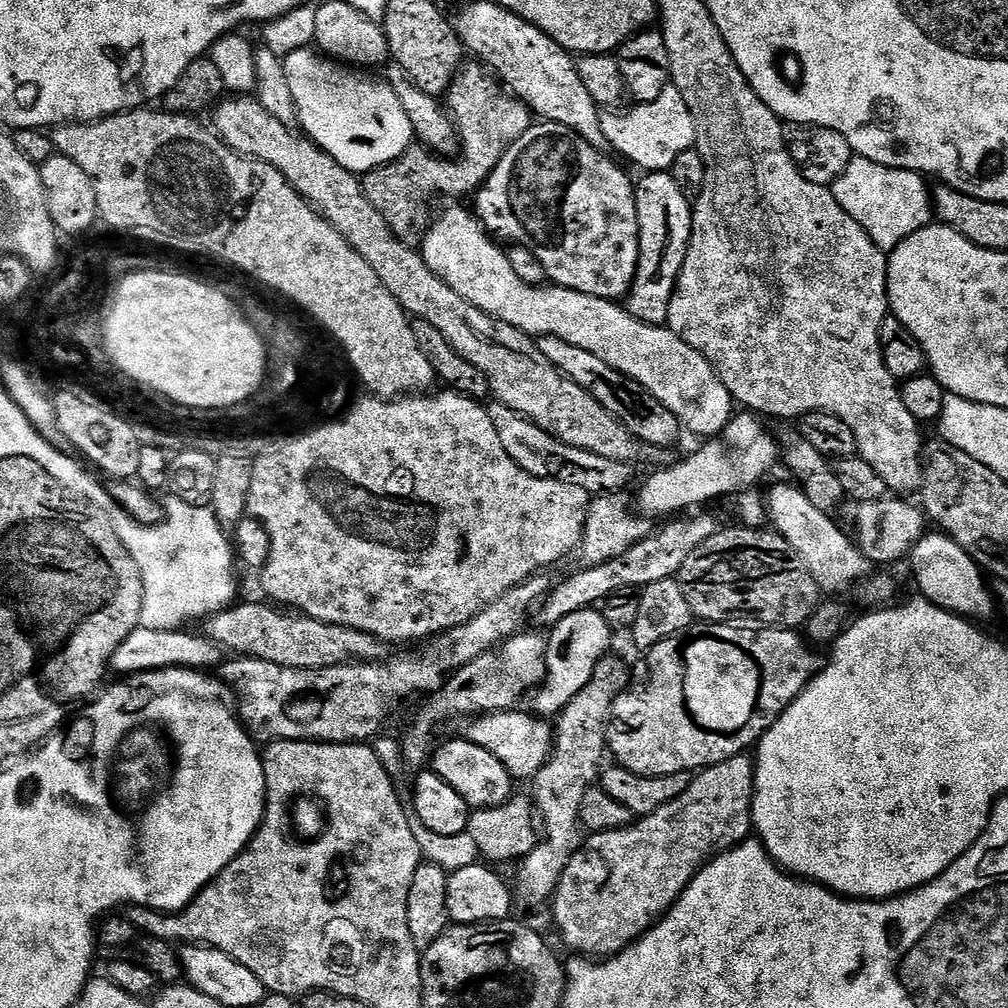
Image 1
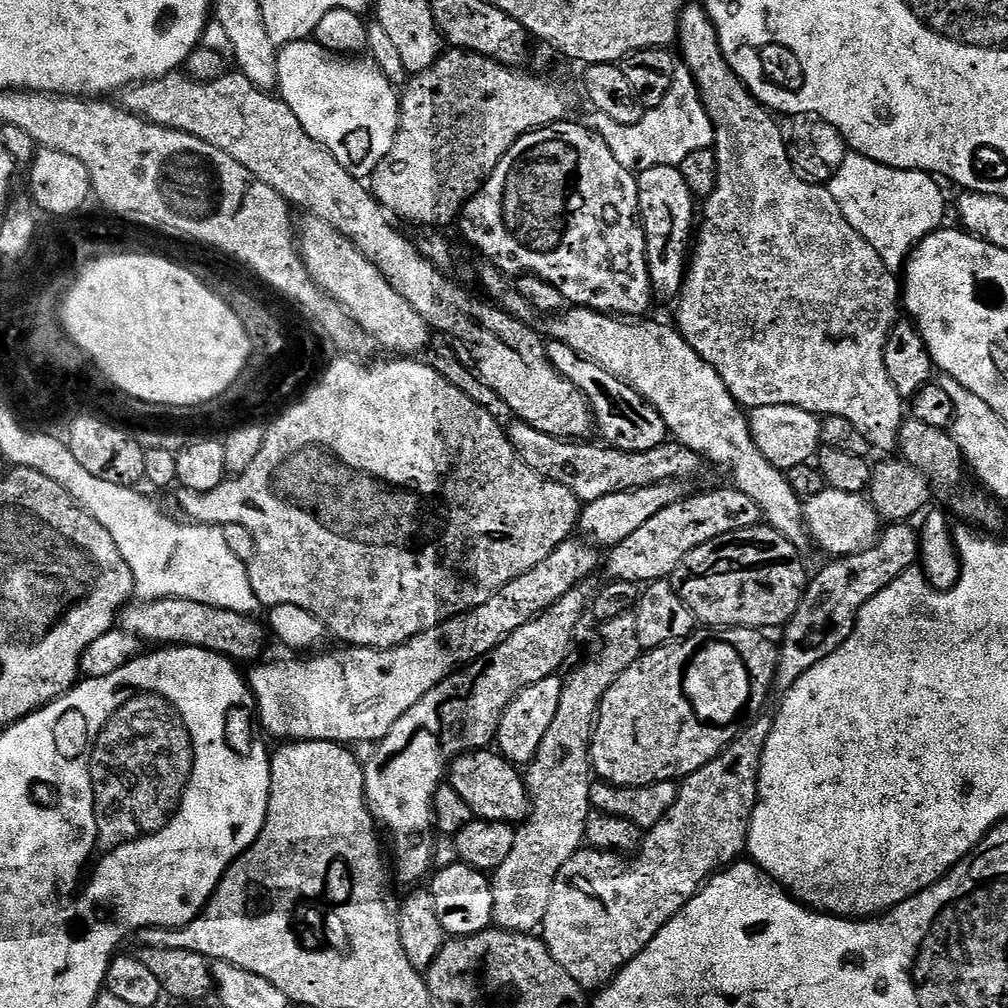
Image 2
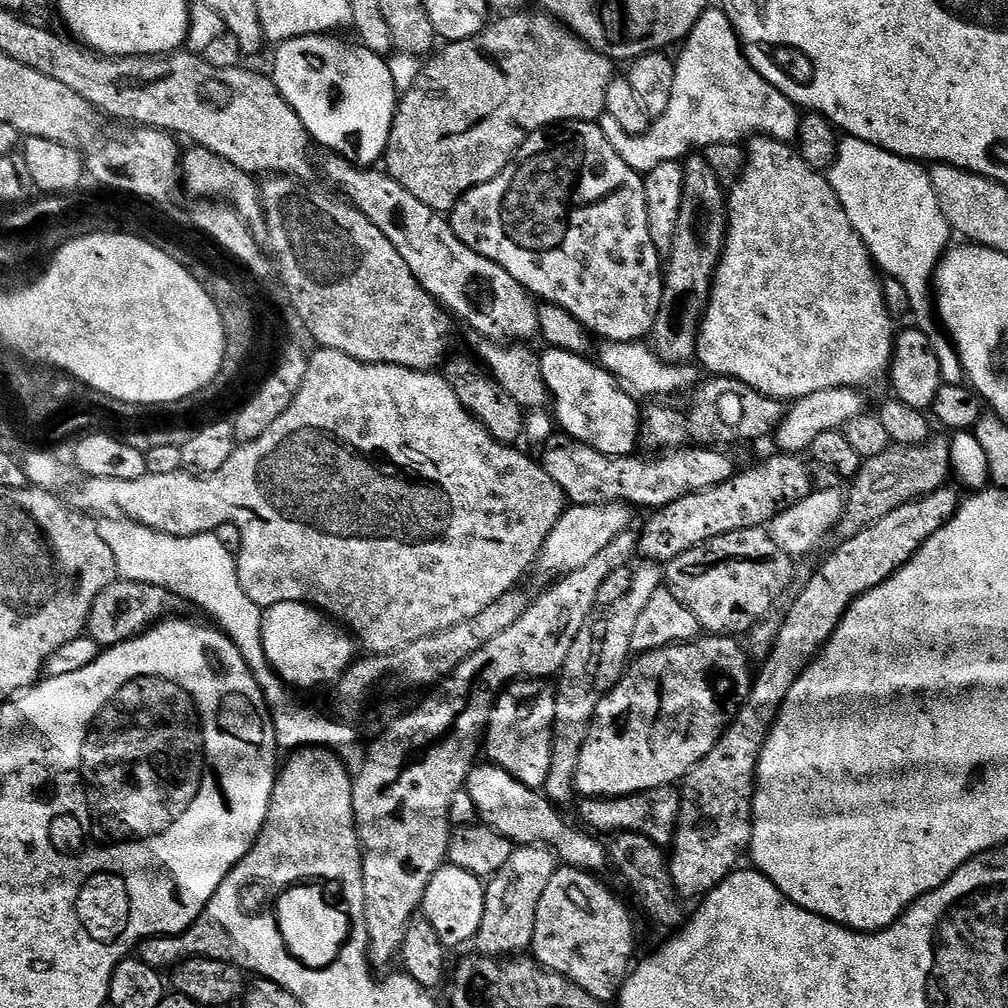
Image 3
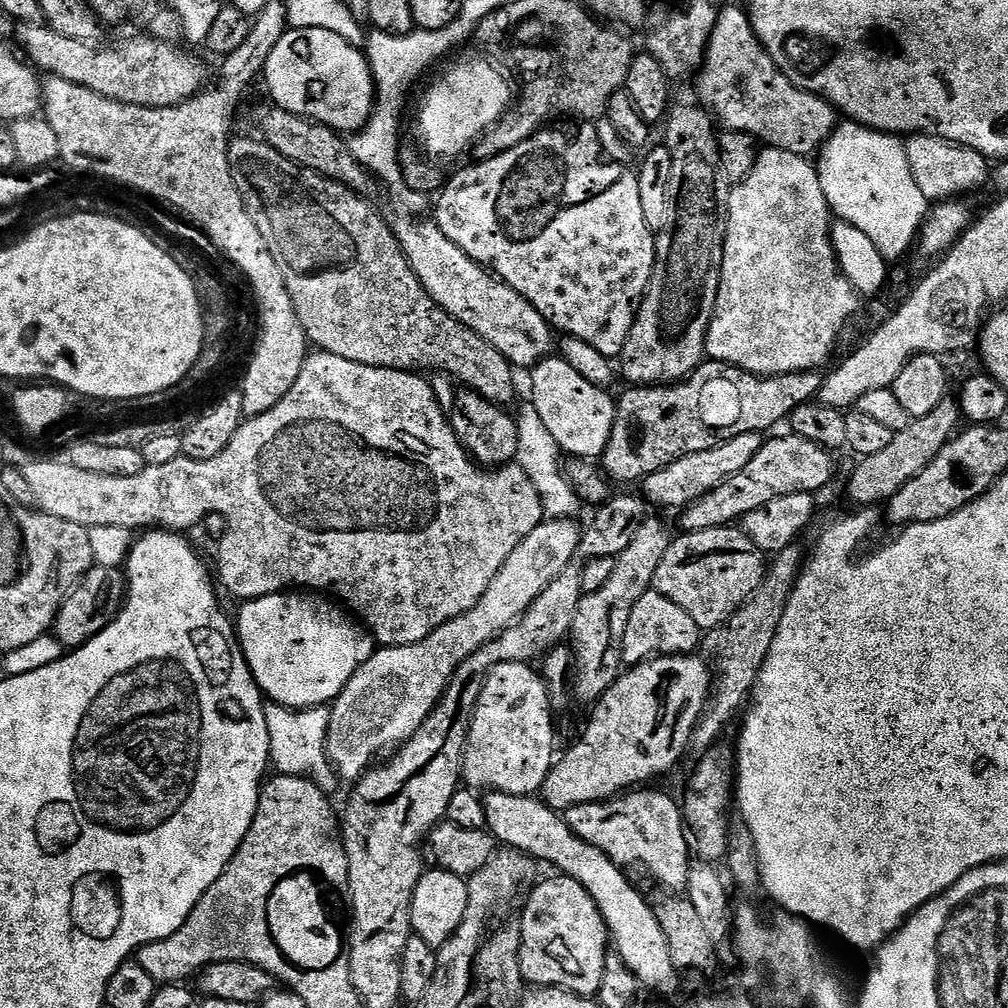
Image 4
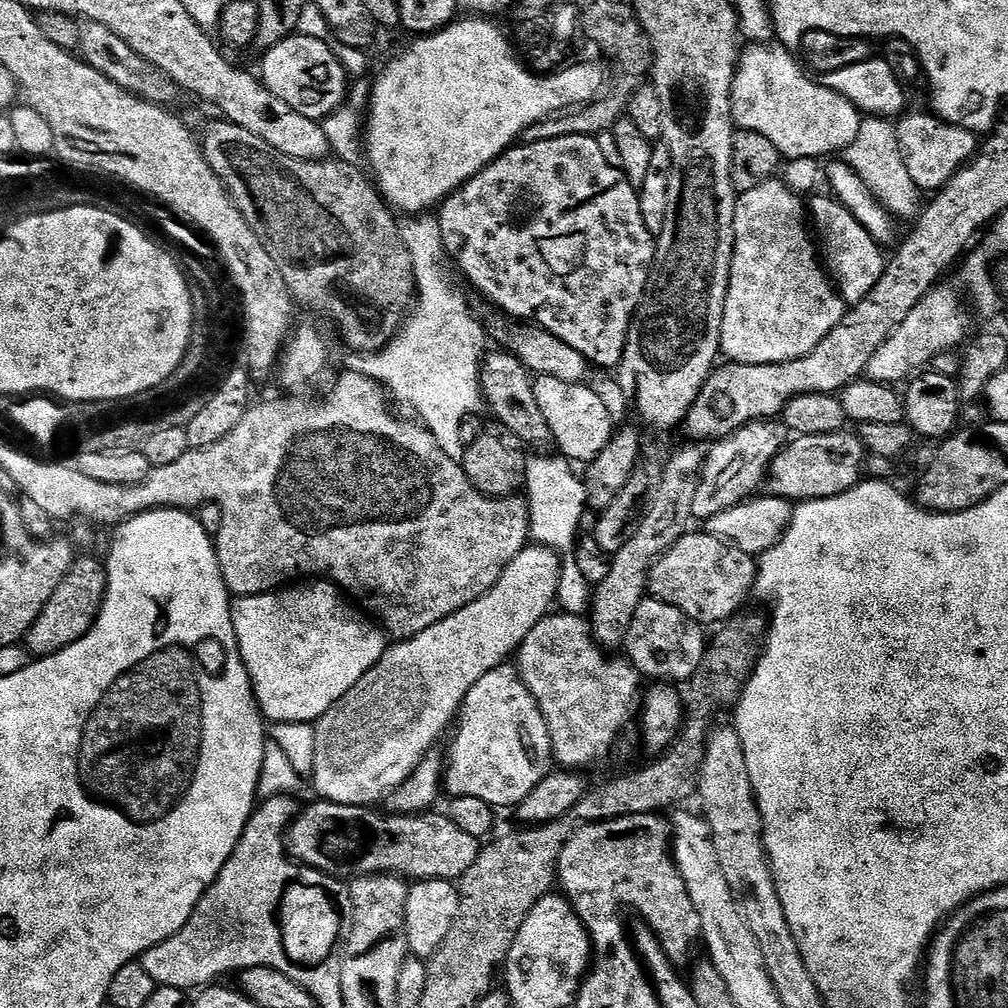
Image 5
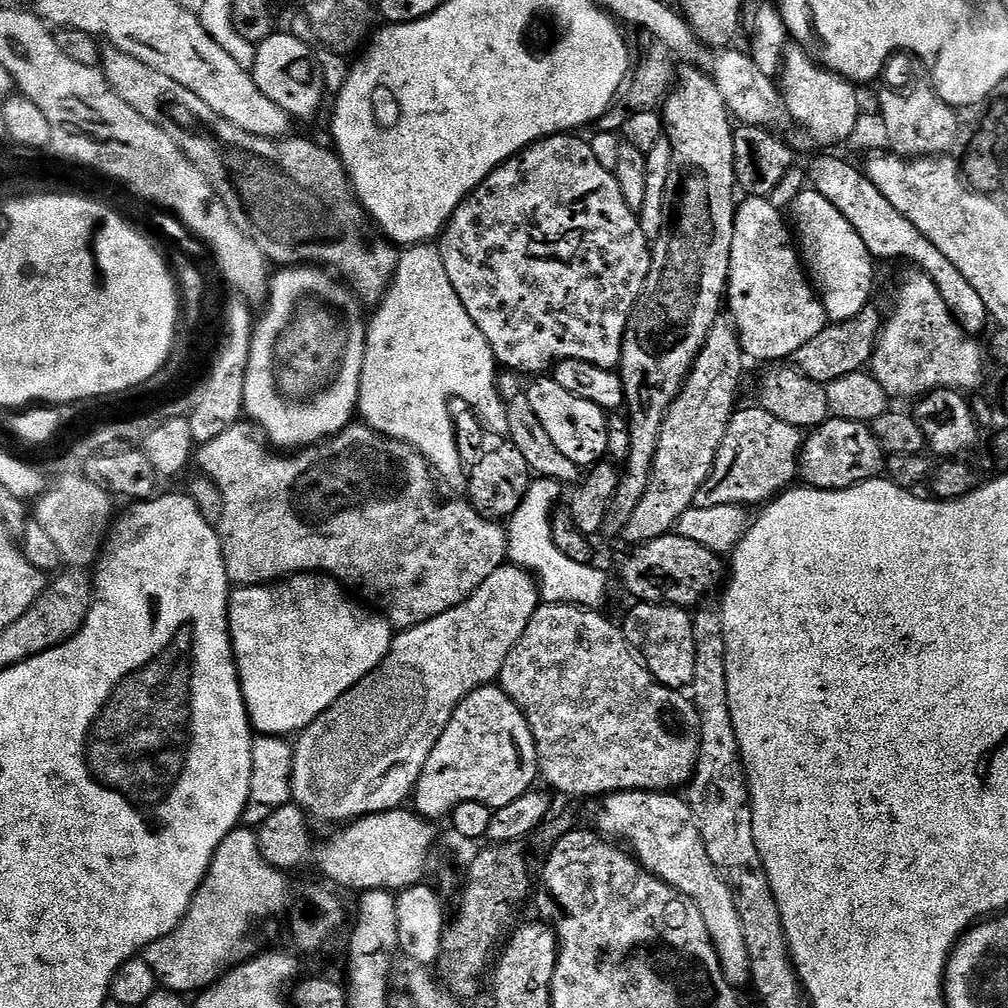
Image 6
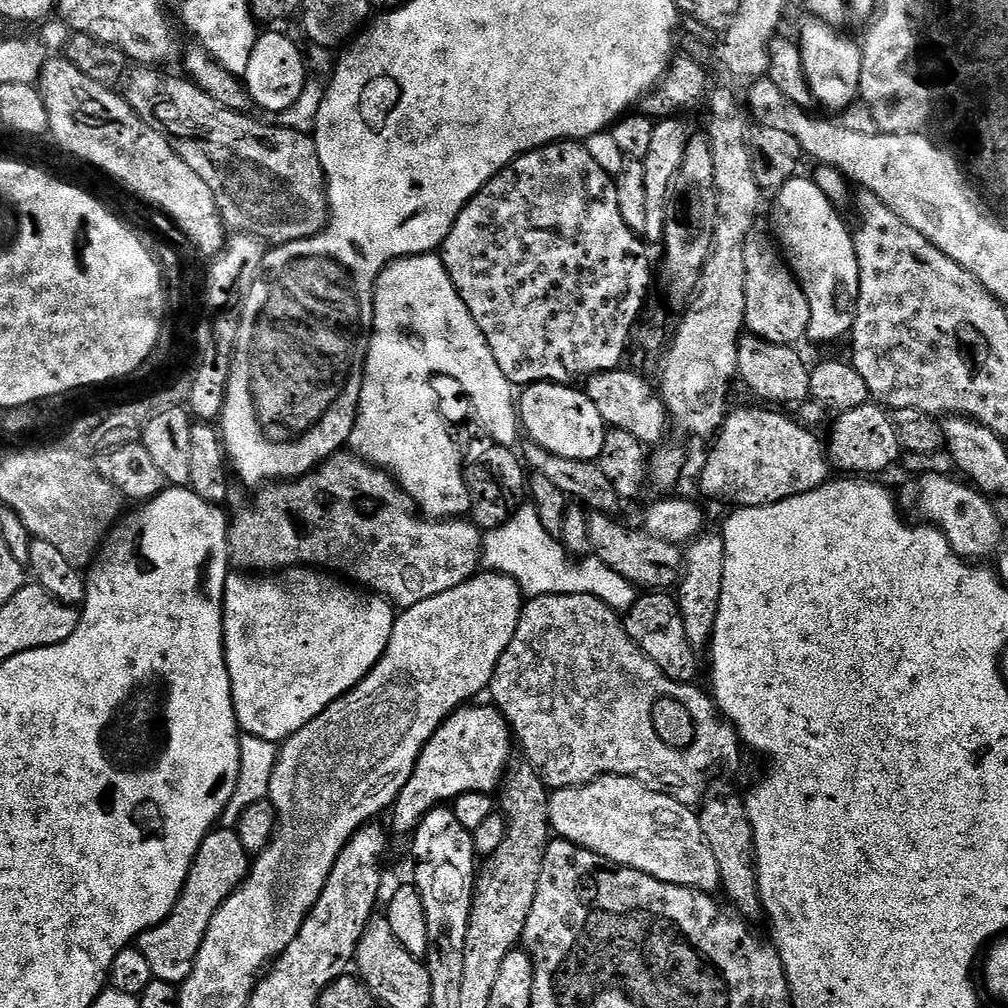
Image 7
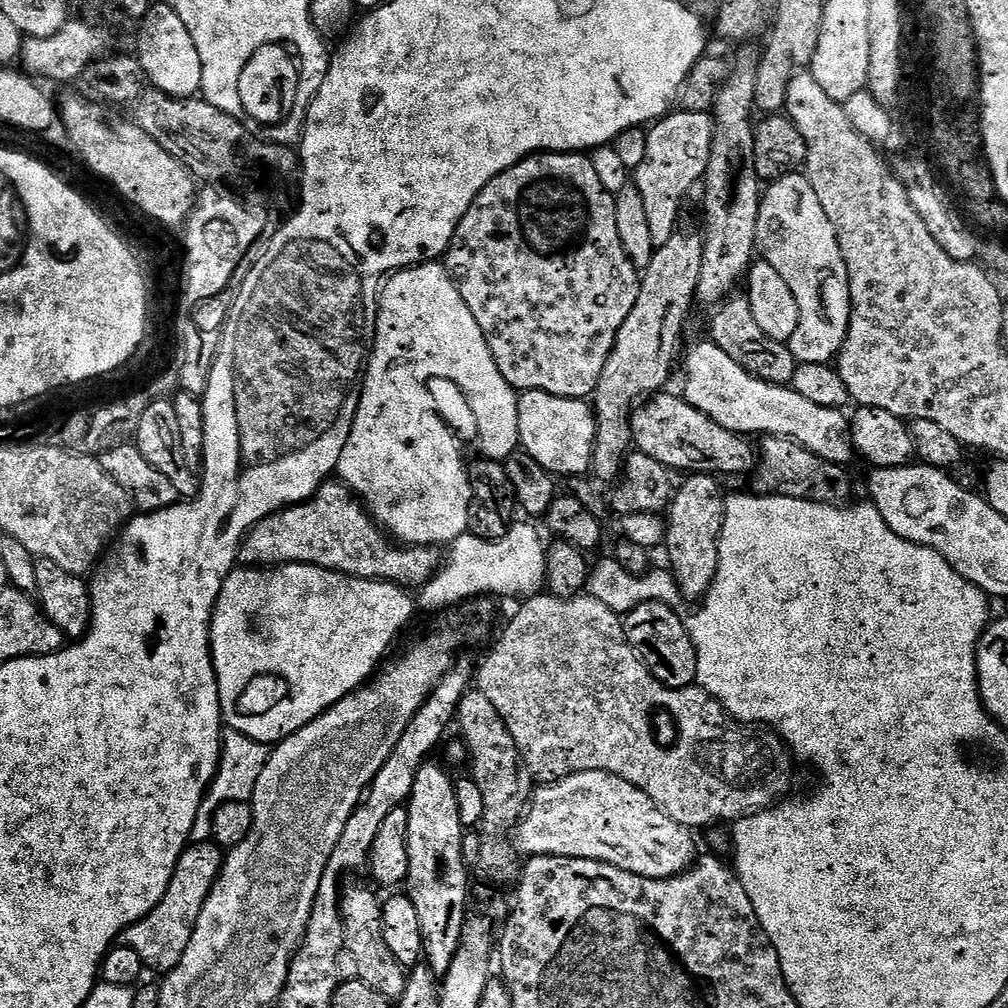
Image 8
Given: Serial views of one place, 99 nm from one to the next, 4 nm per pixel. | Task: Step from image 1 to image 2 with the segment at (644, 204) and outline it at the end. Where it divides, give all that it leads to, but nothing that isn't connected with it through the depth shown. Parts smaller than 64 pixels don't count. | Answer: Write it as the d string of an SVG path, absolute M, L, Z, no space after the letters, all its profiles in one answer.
M654 166L639 173L636 185L640 195L640 224L646 233L652 294L659 303L661 300L671 305L679 297L684 285L686 265L690 260L690 237L698 216L698 204L677 166Z

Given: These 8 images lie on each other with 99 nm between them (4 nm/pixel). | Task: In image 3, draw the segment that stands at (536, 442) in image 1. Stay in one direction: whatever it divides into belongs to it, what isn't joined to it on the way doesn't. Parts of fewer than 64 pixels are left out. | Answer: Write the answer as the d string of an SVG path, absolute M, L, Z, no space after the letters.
M554 434L544 441L544 453L538 456L538 460L573 505L641 504L647 510L655 510L670 502L678 502L678 498L686 498L686 494L701 492L732 479L734 467L731 458L708 447L689 446L664 450L659 454L644 454L648 456L607 456L580 440Z

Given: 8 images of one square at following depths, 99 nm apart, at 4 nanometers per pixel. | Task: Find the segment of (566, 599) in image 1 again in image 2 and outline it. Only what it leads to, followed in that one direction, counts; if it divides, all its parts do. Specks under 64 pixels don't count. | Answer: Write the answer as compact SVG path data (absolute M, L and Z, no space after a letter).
M727 487L716 488L713 492L700 492L697 496L685 495L678 502L674 502L674 506L666 506L666 510L654 514L654 518L646 518L646 523L638 530L634 530L634 534L630 534L630 538L622 538L622 542L611 545L609 552L612 553L606 556L602 564L603 571L608 571L607 579L632 582L641 586L647 586L653 580L669 579L672 571L682 562L682 558L686 558L686 554L690 554L690 550L698 550L698 546L702 546L722 534L734 534L734 530L746 530L761 523L762 513L758 502L754 502L754 498L744 494L738 487Z

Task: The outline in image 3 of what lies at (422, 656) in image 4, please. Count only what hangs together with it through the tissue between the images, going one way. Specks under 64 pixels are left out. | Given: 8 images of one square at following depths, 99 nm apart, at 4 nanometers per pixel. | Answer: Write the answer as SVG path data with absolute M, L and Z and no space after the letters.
M578 504L565 507L542 546L538 568L544 572L563 574L586 566L586 562L591 562L604 547L610 546L618 534L633 527L632 512L633 509L627 504Z

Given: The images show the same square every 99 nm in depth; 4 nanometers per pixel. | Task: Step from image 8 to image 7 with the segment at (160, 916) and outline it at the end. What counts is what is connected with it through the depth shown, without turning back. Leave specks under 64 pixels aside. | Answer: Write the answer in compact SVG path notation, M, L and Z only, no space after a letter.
M217 827L215 830L209 831L205 840L200 841L200 849L198 854L192 858L192 868L184 877L184 889L182 894L176 897L174 910L168 913L166 919L160 921L160 925L157 928L145 928L138 938L140 952L146 954L146 962L150 962L150 970L155 979L163 983L179 986L184 983L186 978L190 978L200 953L200 947L206 938L208 924L211 923L221 904L229 900L233 892L244 883L249 871L250 854L244 849L239 835L231 827Z

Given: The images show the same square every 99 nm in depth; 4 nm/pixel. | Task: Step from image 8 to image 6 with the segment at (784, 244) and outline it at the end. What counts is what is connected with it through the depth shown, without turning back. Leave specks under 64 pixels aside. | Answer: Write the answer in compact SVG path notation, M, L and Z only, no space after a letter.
M806 190L806 192L800 192L793 198L790 220L798 233L800 259L807 271L808 279L811 280L812 286L816 289L816 294L822 302L825 317L831 323L841 324L869 307L871 300L868 299L872 296L872 283L876 280L876 268L874 266L876 264L870 250L859 238L858 232L838 212L837 207L832 206L822 194L813 190Z

